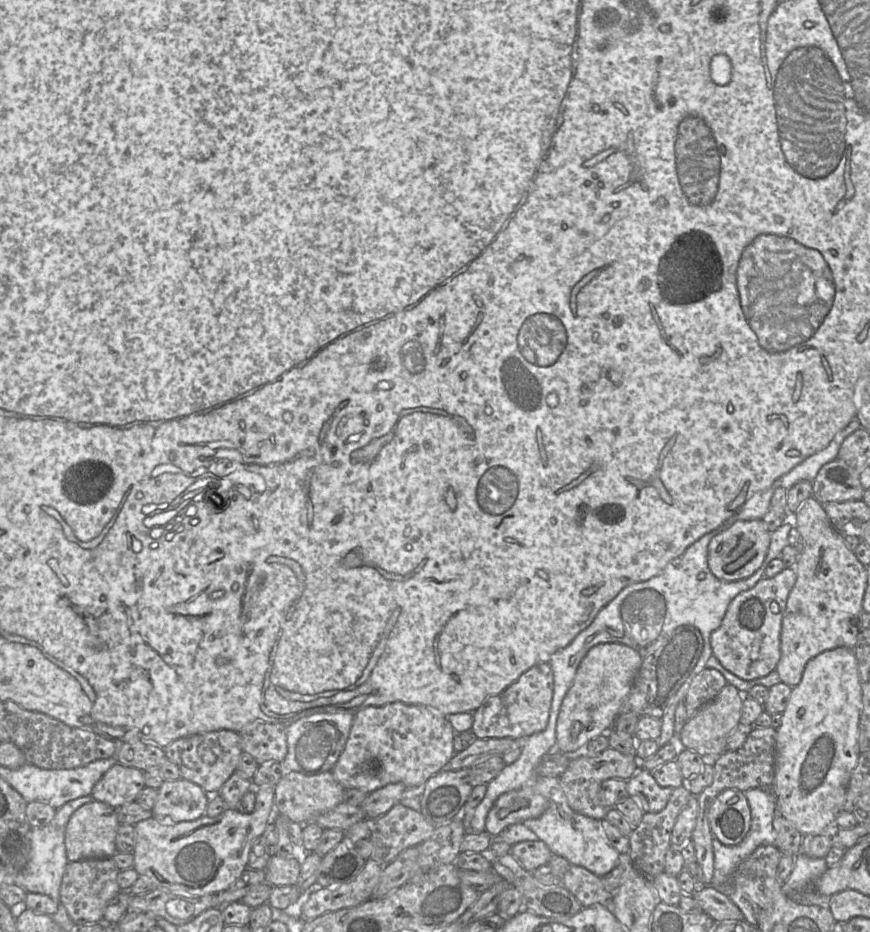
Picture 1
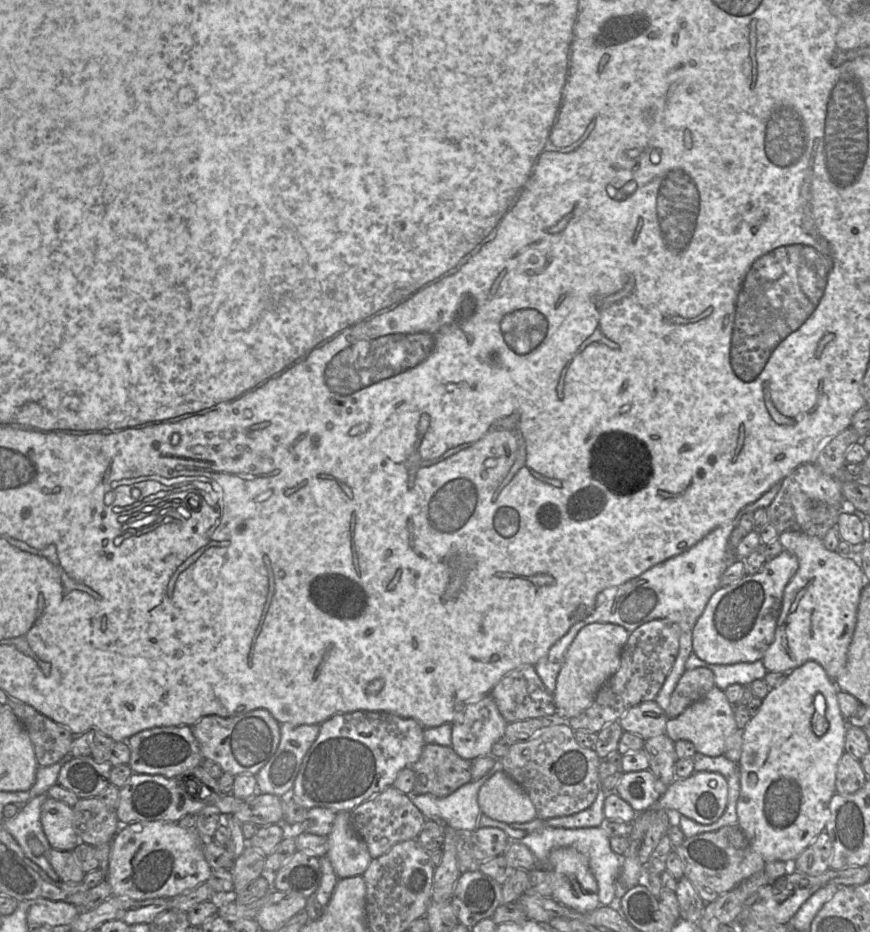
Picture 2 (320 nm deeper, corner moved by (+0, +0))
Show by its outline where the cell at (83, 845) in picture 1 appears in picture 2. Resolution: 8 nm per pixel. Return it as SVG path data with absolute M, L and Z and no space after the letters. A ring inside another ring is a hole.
M48 797L41 806L41 824L52 848L72 852L80 843L74 830L73 809Z

